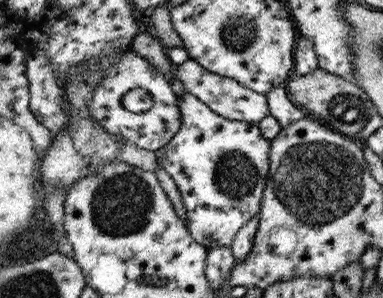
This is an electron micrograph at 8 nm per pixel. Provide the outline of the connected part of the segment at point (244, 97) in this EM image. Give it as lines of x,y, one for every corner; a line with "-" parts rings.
190,58
187,62
177,66
176,73
186,84
189,93
208,103
210,107
213,107
213,110
224,115
225,118
237,119
241,122
259,123
262,118
270,115
270,106
266,95
251,90
234,78
227,78
219,73
214,73
194,59

